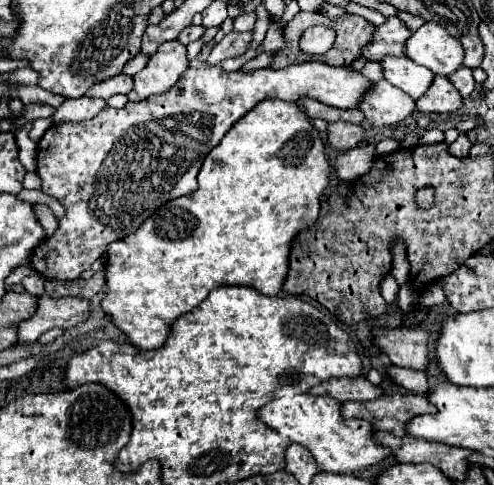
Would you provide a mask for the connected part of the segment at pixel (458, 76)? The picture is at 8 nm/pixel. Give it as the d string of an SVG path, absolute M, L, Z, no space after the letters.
M460 67L456 73L452 73L450 77L448 77L452 83L454 83L454 87L460 91L460 95L462 97L468 97L472 91L474 91L474 77L472 77L472 69L470 67Z

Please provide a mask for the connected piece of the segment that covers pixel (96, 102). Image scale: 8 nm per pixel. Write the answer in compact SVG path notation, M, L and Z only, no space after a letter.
M78 97L78 99L66 99L54 113L54 121L86 121L96 117L108 103L104 99L90 99L90 97Z

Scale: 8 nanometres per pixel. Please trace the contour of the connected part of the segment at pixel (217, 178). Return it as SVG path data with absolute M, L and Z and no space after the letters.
M268 99L268 101L258 103L258 107L254 107L254 111L250 111L250 115L244 115L226 133L226 139L222 139L222 143L218 143L218 147L214 147L214 151L210 151L210 155L202 163L202 171L198 173L198 185L200 187L198 187L198 191L194 191L194 195L172 199L170 203L162 205L158 213L154 213L150 219L146 219L126 239L114 241L114 243L108 245L108 263L106 263L108 291L102 299L102 309L106 311L106 315L112 317L112 321L128 335L128 339L136 347L158 349L162 343L166 343L166 339L170 335L170 327L174 325L174 319L182 317L182 313L188 313L188 311L196 309L208 297L208 293L214 287L220 287L220 285L248 285L248 287L258 289L264 295L278 295L282 291L282 279L286 279L286 255L290 255L292 241L298 235L298 231L302 231L306 227L312 227L316 223L318 211L320 211L320 197L322 197L324 189L328 187L330 165L326 161L324 147L326 145L324 145L320 133L314 129L314 125L308 121L306 113L296 103L282 103L280 99Z

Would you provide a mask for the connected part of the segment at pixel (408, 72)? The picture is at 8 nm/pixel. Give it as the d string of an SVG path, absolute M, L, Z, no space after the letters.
M386 57L382 67L386 81L408 93L412 99L420 99L434 81L434 73L428 67L422 67L408 57Z

